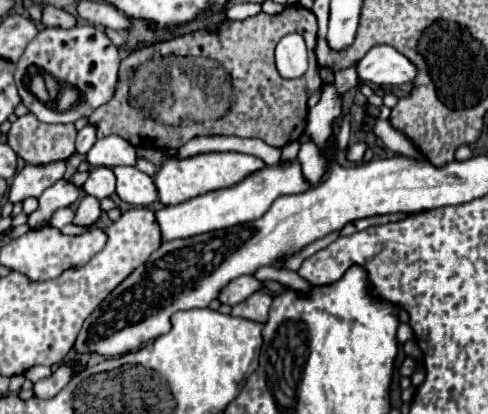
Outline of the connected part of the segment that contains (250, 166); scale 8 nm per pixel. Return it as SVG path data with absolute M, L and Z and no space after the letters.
M210 152L210 154L192 156L186 160L168 160L166 164L160 166L158 174L154 176L154 184L158 188L160 202L170 206L170 204L186 202L194 196L200 196L200 194L206 194L212 190L230 188L262 168L266 168L266 164L256 156L238 154L238 152Z

